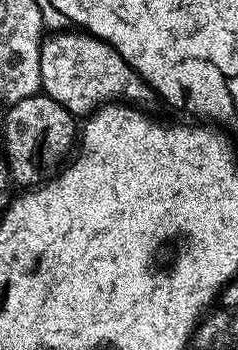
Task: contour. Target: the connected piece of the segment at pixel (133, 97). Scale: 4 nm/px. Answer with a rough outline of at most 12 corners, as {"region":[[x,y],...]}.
{"region":[[80,29],[42,38],[41,91],[75,117],[153,88]]}

